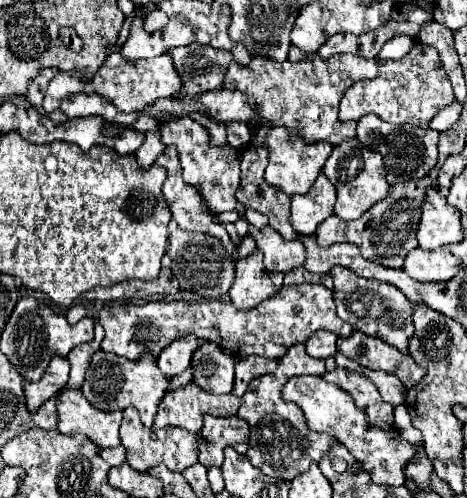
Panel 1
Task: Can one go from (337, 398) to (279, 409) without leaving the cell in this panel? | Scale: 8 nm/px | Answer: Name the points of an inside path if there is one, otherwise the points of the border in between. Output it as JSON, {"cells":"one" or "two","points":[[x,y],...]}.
{"cells":"two","points":[[322,376],[300,375],[292,377],[283,388],[282,397],[286,401],[294,402],[302,408],[306,423],[312,431],[328,434],[337,440]]}

